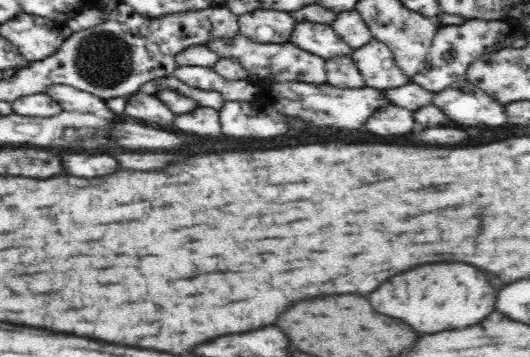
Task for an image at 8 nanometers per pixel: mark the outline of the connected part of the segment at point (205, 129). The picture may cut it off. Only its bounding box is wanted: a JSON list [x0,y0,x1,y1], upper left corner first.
[175,106,221,136]

